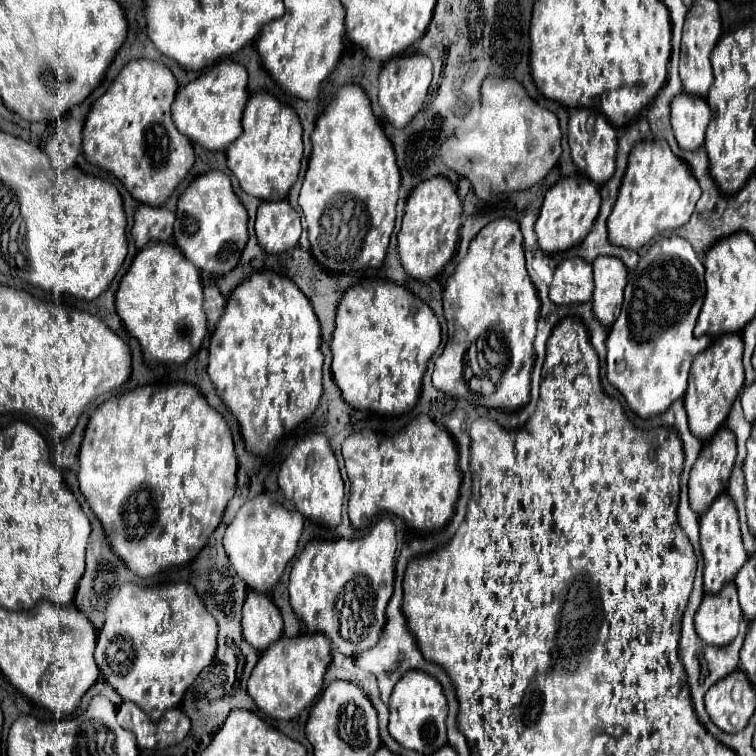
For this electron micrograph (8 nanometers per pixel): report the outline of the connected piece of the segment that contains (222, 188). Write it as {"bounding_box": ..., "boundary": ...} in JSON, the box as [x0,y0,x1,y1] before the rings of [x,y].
{"bounding_box":[174,172,248,276],"boundary":[[[206,172],[190,182],[178,198],[174,240],[180,252],[202,272],[224,276],[236,264],[248,240],[248,214],[224,172]]]}

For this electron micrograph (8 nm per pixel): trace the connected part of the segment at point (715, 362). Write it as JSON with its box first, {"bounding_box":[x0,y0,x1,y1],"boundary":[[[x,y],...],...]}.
{"bounding_box":[684,334,744,440],"boundary":[[[726,334],[716,338],[710,348],[700,352],[690,368],[688,388],[684,394],[684,406],[690,416],[690,432],[700,440],[710,440],[714,432],[726,422],[730,404],[744,386],[744,368],[742,368],[742,338],[738,334]]]}

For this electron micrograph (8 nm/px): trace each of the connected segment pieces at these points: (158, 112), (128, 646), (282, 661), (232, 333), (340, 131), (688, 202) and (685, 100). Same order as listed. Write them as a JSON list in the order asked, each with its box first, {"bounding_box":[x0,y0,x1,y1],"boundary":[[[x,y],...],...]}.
[{"bounding_box":[82,60,194,204],"boundary":[[[132,60],[120,70],[106,94],[92,104],[84,122],[82,148],[86,160],[112,172],[126,186],[132,198],[136,198],[142,204],[164,204],[164,200],[186,178],[188,170],[194,164],[194,150],[190,140],[178,132],[170,118],[170,106],[176,90],[176,78],[166,66],[152,60]]]},{"bounding_box":[96,582,218,720],"boundary":[[[126,582],[120,586],[118,594],[110,598],[108,606],[106,606],[106,622],[102,626],[102,630],[98,632],[98,648],[96,648],[96,664],[104,676],[104,680],[122,696],[122,700],[128,700],[128,702],[134,702],[150,720],[158,720],[166,710],[178,706],[186,694],[186,690],[192,686],[192,682],[198,678],[198,674],[212,662],[214,654],[216,654],[216,648],[218,648],[218,622],[214,620],[214,616],[210,616],[200,600],[200,596],[196,594],[194,586],[192,584],[166,584],[166,586],[148,586],[148,588],[142,588],[138,584],[132,584],[132,582]]]},{"bounding_box":[248,634,332,720],"boundary":[[[300,634],[294,638],[278,638],[266,652],[262,652],[258,664],[254,666],[248,680],[248,694],[256,706],[270,718],[290,720],[296,718],[320,692],[324,682],[324,672],[332,662],[330,640],[320,634]]]},{"bounding_box":[208,272,322,454],"boundary":[[[254,272],[236,286],[210,340],[208,376],[238,418],[246,448],[266,454],[278,438],[312,416],[322,394],[320,324],[308,298],[276,272]]]},{"bounding_box":[298,84,400,272],"boundary":[[[354,84],[338,88],[334,100],[316,120],[316,128],[312,134],[312,156],[298,200],[308,224],[308,238],[312,246],[310,250],[318,264],[328,272],[380,268],[388,250],[390,234],[394,230],[398,188],[400,170],[396,164],[396,152],[376,116],[372,114],[368,96],[364,96],[364,90]]]},{"bounding_box":[608,140,700,250],"boundary":[[[642,140],[628,158],[616,204],[608,216],[608,240],[628,250],[640,250],[664,230],[688,224],[698,202],[700,188],[686,162],[676,158],[666,140]]]},{"bounding_box":[670,92,710,150],"boundary":[[[680,92],[670,104],[670,122],[680,148],[694,150],[704,144],[710,108],[702,96]]]}]

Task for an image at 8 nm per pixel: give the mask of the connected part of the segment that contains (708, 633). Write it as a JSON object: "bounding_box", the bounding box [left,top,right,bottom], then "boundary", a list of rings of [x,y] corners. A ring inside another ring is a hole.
{"bounding_box":[694,584,742,646],"boundary":[[[726,584],[718,594],[704,594],[696,612],[694,628],[702,642],[710,646],[726,646],[738,634],[742,610],[734,584]]]}

